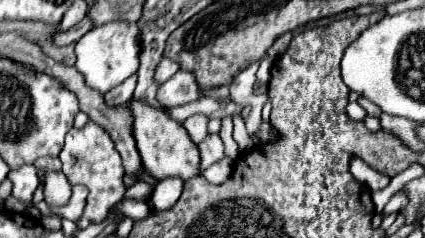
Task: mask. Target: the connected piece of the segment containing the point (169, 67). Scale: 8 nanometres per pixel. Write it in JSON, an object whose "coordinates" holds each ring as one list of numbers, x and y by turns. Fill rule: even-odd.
{"coordinates":[[163,58,163,60,159,62,159,66,155,68,153,82,155,82,155,84,163,84,163,82,165,82,169,76,173,76,177,70,179,70,177,62,173,62,173,60,169,60,169,58]]}

